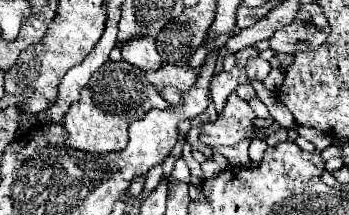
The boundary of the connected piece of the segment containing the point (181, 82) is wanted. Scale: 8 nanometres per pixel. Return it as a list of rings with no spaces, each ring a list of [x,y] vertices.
[[[162,66],[156,72],[146,72],[148,80],[156,86],[158,92],[162,92],[162,88],[166,86],[174,86],[178,90],[190,90],[198,78],[200,68],[190,68],[190,66]]]

